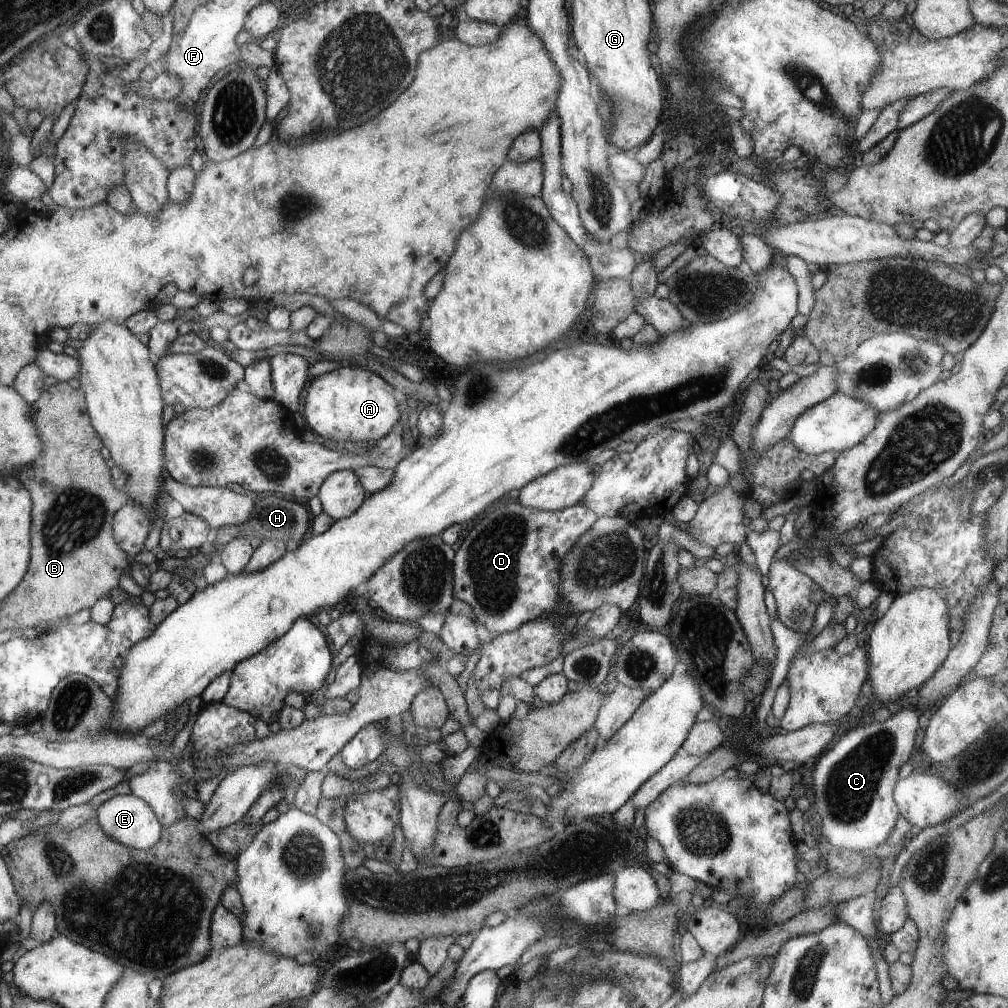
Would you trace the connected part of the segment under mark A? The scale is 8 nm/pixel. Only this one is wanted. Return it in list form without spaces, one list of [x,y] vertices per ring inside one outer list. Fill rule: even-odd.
[[[344,367],[313,378],[305,401],[305,409],[303,415],[300,416],[302,418],[299,418],[302,426],[313,433],[320,434],[322,438],[329,441],[376,443],[394,430],[393,426],[400,418],[400,410],[398,410],[398,404],[396,404],[396,396],[394,396],[392,385],[379,374],[364,367]]]

